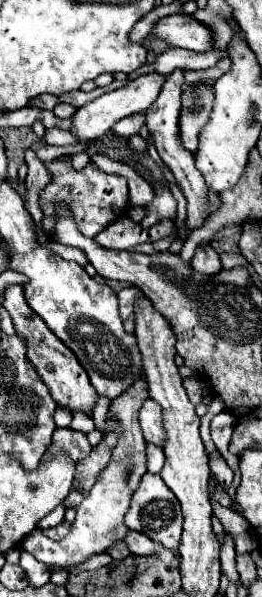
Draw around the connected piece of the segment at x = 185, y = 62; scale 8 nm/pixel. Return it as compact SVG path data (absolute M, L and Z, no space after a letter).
M169 48L167 52L163 52L161 56L155 58L153 64L144 64L139 69L128 75L130 81L137 78L141 74L151 72L161 72L165 76L169 76L173 70L177 68L185 68L185 70L199 70L199 68L211 68L215 64L215 60L219 60L221 56L227 56L227 52L191 52L185 48Z

